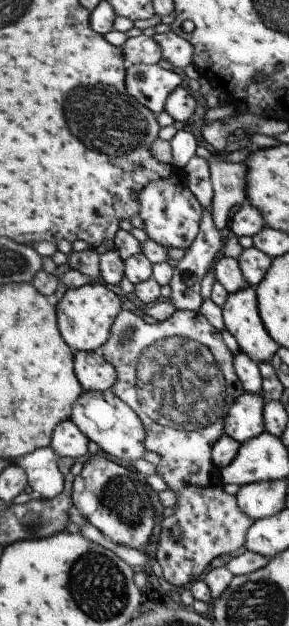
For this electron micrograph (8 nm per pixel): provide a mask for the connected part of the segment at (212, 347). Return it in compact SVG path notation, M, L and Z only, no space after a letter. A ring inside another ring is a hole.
M120 310L110 325L107 341L98 352L115 369L116 378L110 387L113 395L130 407L142 421L144 449L159 455L159 462L154 466L155 473L163 479L166 489L171 489L176 495L176 504L172 506L174 513L160 522L153 559L161 567L163 584L175 590L182 589L187 583L199 579L212 559L241 549L246 531L255 521L237 507L236 497L229 495L222 485L215 485L215 489L197 489L189 481L195 475L211 473L215 468L210 456L212 445L224 433L226 407L243 392L241 382L235 377L232 353L225 347L221 334L198 311L187 310L174 310L167 319L151 324L144 323L129 311ZM173 525L181 530L179 541L173 541L170 537Z

